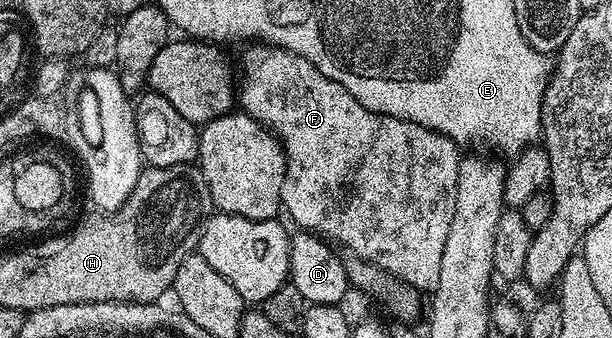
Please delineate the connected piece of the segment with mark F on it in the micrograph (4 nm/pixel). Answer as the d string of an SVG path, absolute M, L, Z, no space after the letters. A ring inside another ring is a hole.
M251 43L243 53L243 69L241 65L241 88L237 93L240 106L252 117L262 123L266 129L271 130L283 145L283 153L287 156L287 170L283 176L281 187L281 205L298 228L303 231L314 231L324 238L330 239L336 246L344 245L352 249L352 254L358 255L362 261L373 263L385 273L407 282L416 287L433 287L441 275L441 251L445 251L445 239L449 236L449 223L453 223L453 207L457 199L457 171L461 160L460 146L456 145L450 137L441 135L436 129L421 127L417 123L409 123L405 119L397 119L389 115L381 115L361 107L357 99L341 83L321 75L309 59L297 55L288 49L266 43Z

